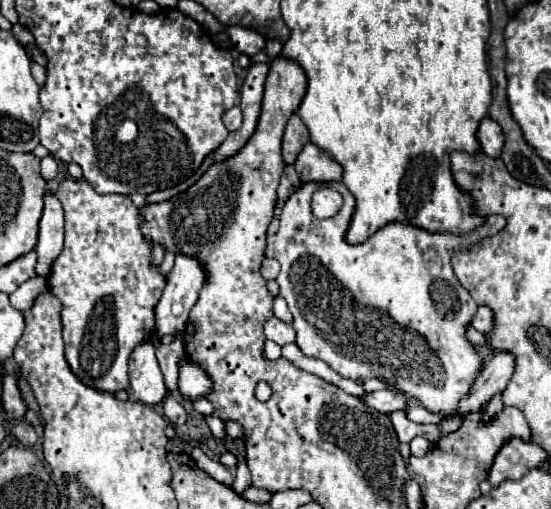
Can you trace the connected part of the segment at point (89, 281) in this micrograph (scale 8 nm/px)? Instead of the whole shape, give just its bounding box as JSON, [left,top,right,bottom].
[48,178,166,394]

